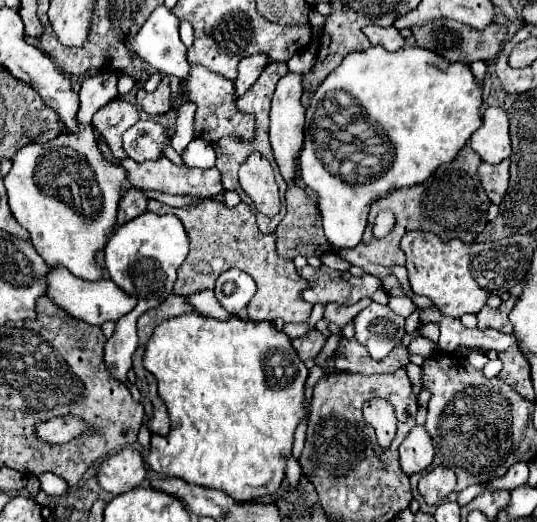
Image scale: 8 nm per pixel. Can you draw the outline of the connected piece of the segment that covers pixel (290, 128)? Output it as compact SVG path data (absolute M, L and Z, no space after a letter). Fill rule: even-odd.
M287 72L283 80L279 80L273 96L271 106L271 128L269 138L271 146L279 164L279 170L285 178L285 182L291 182L295 176L295 160L299 156L299 150L303 146L303 124L305 124L305 108L301 106L301 94L303 94L303 76L297 72Z

